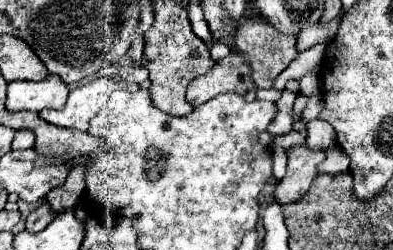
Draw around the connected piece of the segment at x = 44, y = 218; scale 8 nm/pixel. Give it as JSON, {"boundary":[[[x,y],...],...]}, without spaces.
{"boundary":[[[43,203],[43,205],[39,205],[35,211],[31,211],[29,213],[29,217],[27,217],[27,231],[37,231],[37,229],[45,229],[49,223],[51,223],[51,219],[53,219],[53,211],[51,211],[51,207],[49,207],[49,203]]]}

